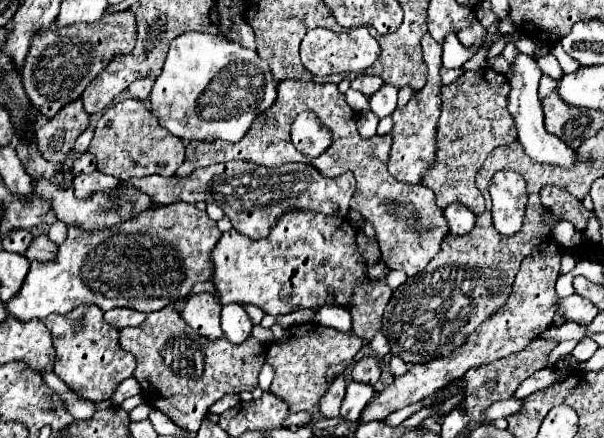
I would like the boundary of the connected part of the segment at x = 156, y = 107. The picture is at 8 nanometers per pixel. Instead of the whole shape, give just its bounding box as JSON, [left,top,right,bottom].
[149,31,277,143]

